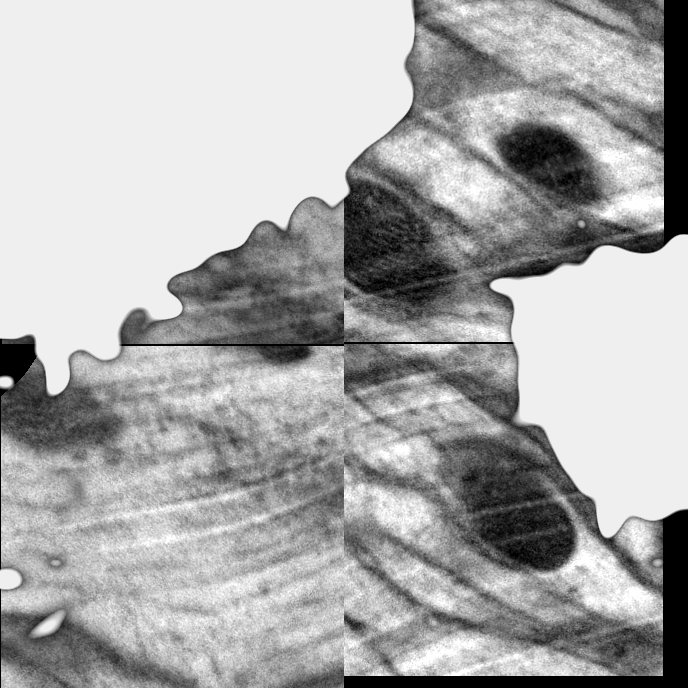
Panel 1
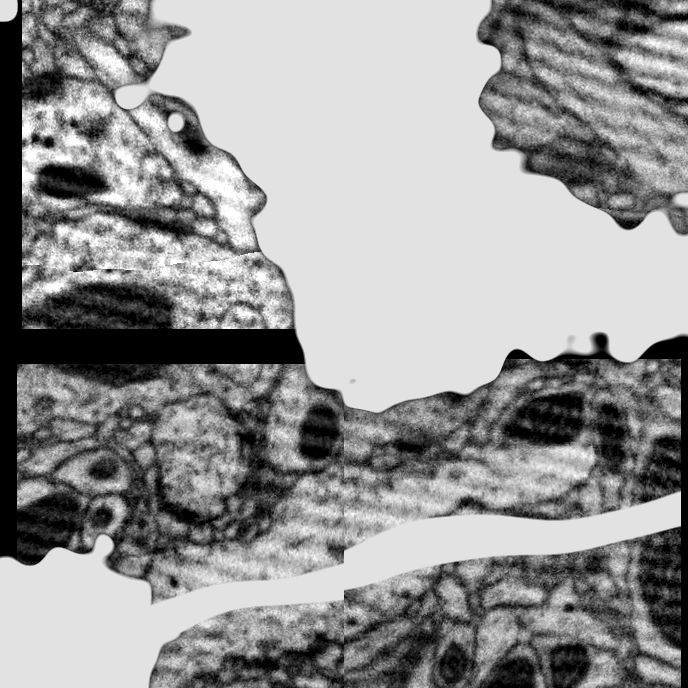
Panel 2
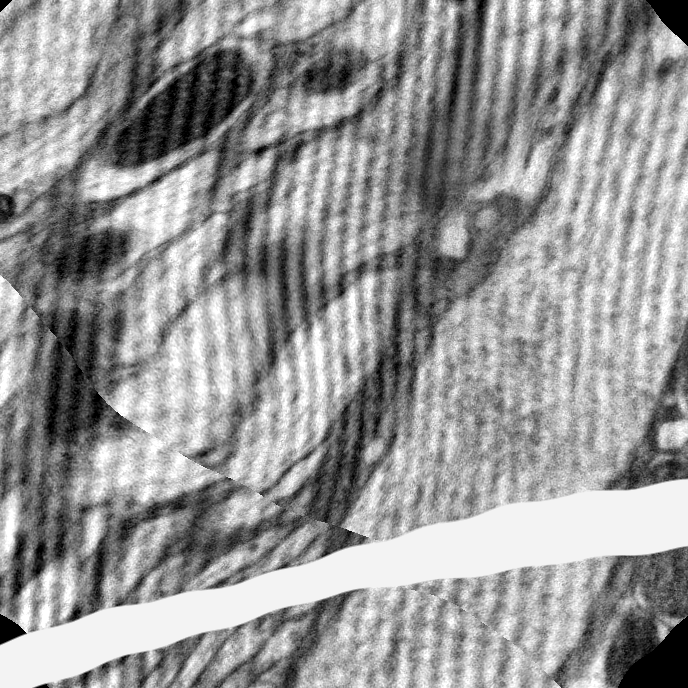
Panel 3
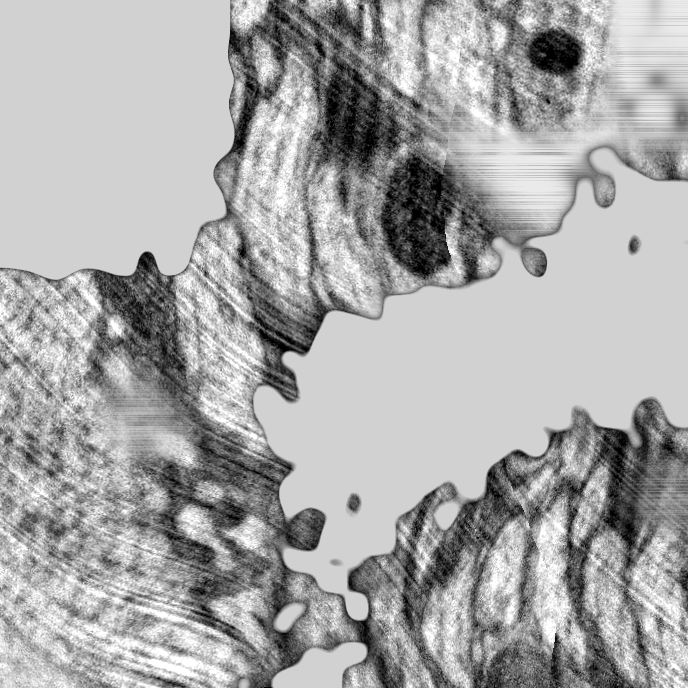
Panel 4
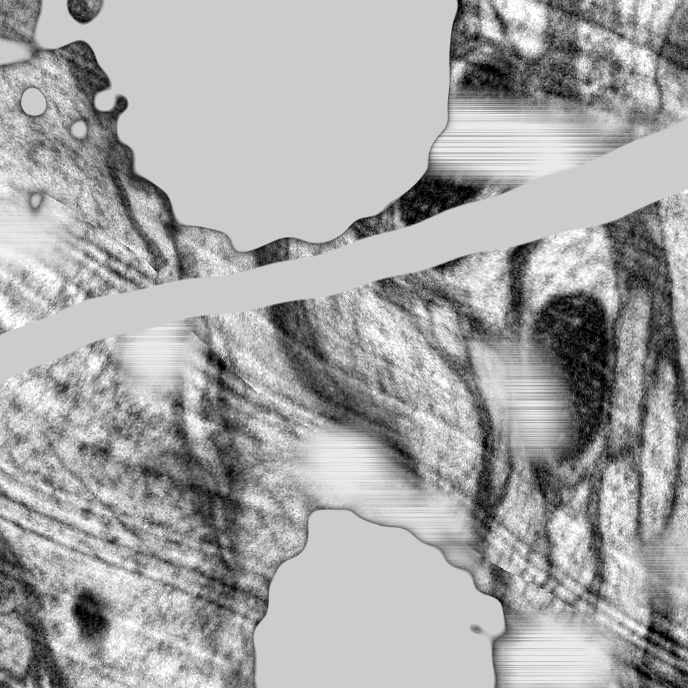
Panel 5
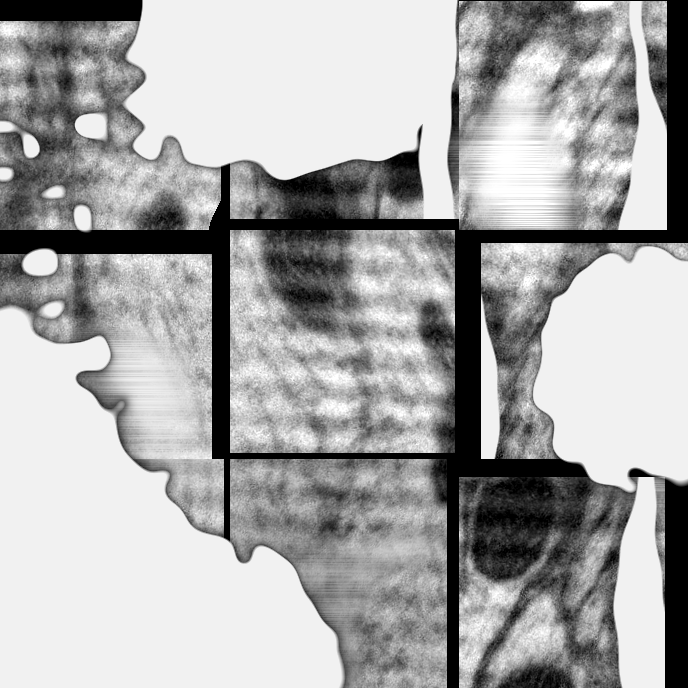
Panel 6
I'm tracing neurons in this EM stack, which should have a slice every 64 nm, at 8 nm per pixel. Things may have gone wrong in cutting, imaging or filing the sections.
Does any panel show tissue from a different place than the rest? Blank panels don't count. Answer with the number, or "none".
2

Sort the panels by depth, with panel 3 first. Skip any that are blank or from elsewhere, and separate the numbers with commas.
3, 4, 5, 1, 6

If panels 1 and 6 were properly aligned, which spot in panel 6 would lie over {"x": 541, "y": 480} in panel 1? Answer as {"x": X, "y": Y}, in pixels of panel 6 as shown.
{"x": 563, "y": 527}

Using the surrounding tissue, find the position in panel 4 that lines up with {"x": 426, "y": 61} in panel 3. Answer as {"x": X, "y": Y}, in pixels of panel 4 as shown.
{"x": 394, "y": 644}

